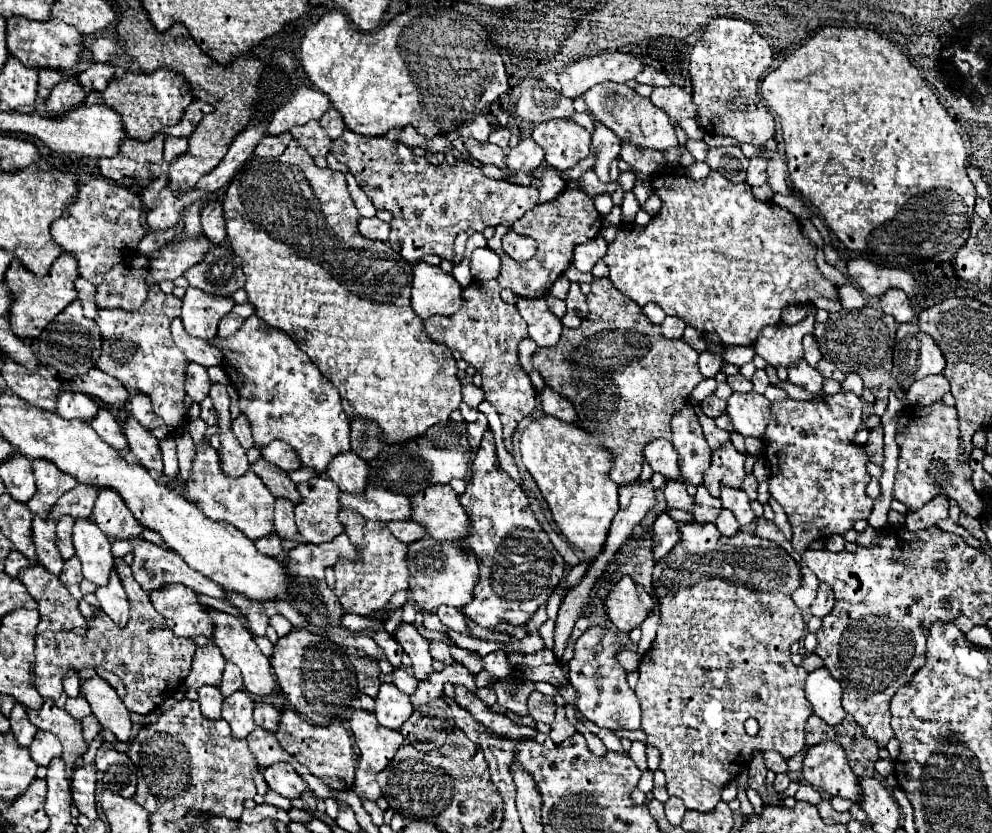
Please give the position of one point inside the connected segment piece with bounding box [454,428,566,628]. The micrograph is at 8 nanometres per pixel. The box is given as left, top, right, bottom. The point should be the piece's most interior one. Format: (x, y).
(519, 567)

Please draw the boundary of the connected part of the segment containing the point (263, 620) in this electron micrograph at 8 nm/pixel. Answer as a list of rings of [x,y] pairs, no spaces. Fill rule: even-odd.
[[[246,614],[246,622],[254,636],[264,636],[268,628],[268,616],[266,614]]]

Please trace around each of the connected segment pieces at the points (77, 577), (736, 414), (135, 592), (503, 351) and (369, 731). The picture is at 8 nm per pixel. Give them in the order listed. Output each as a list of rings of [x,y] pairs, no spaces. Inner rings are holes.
[[[72,556],[70,560],[66,560],[64,562],[66,564],[66,568],[62,570],[62,576],[60,576],[60,580],[62,580],[62,584],[68,588],[68,592],[72,592],[72,596],[76,598],[76,600],[82,600],[82,592],[80,592],[80,582],[82,582],[82,572],[80,572],[80,560],[76,558],[76,556]]]
[[[734,392],[726,412],[738,434],[760,438],[770,420],[770,402],[758,392]]]
[[[124,560],[114,562],[120,580],[126,588],[128,600],[130,600],[130,620],[126,628],[118,628],[102,608],[96,608],[94,618],[90,620],[90,626],[86,634],[78,636],[72,631],[62,631],[57,633],[38,634],[35,638],[34,656],[34,680],[36,680],[36,690],[44,698],[58,700],[60,694],[64,692],[62,688],[62,678],[68,672],[80,672],[82,668],[96,668],[102,666],[126,684],[126,708],[130,712],[138,714],[148,714],[156,708],[162,706],[162,702],[178,692],[182,682],[186,680],[190,668],[192,668],[192,658],[196,652],[196,644],[192,638],[180,638],[170,632],[166,620],[158,616],[156,608],[150,604],[148,592],[136,584],[130,566]]]
[[[496,280],[486,284],[468,284],[462,288],[462,306],[454,316],[430,316],[424,320],[424,332],[434,342],[442,342],[452,350],[458,350],[462,358],[476,366],[482,374],[482,388],[486,400],[496,408],[504,428],[504,446],[512,452],[512,432],[518,422],[526,418],[536,406],[536,392],[528,372],[520,366],[518,344],[528,336],[526,322],[516,306],[506,304],[500,298],[500,286]]]
[[[354,710],[350,718],[350,730],[354,734],[354,742],[360,750],[360,768],[372,768],[380,772],[390,764],[396,750],[402,744],[402,734],[398,730],[382,728],[374,716],[374,712],[368,710]]]

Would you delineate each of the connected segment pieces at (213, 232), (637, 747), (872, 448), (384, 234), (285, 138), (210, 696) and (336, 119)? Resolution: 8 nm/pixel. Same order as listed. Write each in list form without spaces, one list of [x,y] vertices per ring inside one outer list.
[[[208,202],[204,206],[202,230],[204,230],[204,236],[210,236],[210,240],[214,240],[214,244],[222,244],[226,240],[226,224],[224,224],[220,202]]]
[[[633,740],[632,741],[632,750],[629,751],[630,756],[633,760],[636,760],[636,766],[646,772],[648,766],[646,766],[646,746],[642,742]]]
[[[878,426],[870,432],[870,438],[866,442],[866,450],[870,452],[870,460],[874,464],[880,464],[880,466],[884,464],[884,430],[882,430],[882,426]]]
[[[376,216],[372,218],[360,218],[358,220],[358,230],[362,232],[362,236],[366,238],[372,238],[372,240],[388,240],[388,234],[390,234],[390,224],[378,220]]]
[[[284,132],[282,136],[264,136],[262,140],[260,140],[260,144],[256,146],[256,150],[254,150],[254,154],[256,156],[280,156],[284,150],[286,150],[286,146],[288,146],[288,142],[292,140],[292,134],[290,132]]]
[[[202,686],[198,690],[198,704],[200,704],[200,710],[206,718],[210,720],[216,720],[220,718],[220,708],[222,708],[222,700],[224,696],[220,694],[220,688],[218,686]]]
[[[328,108],[326,112],[324,112],[324,116],[320,118],[320,126],[324,128],[324,132],[334,140],[334,138],[338,138],[338,136],[342,136],[342,132],[344,132],[344,122],[342,122],[342,116],[334,110],[334,108]]]

